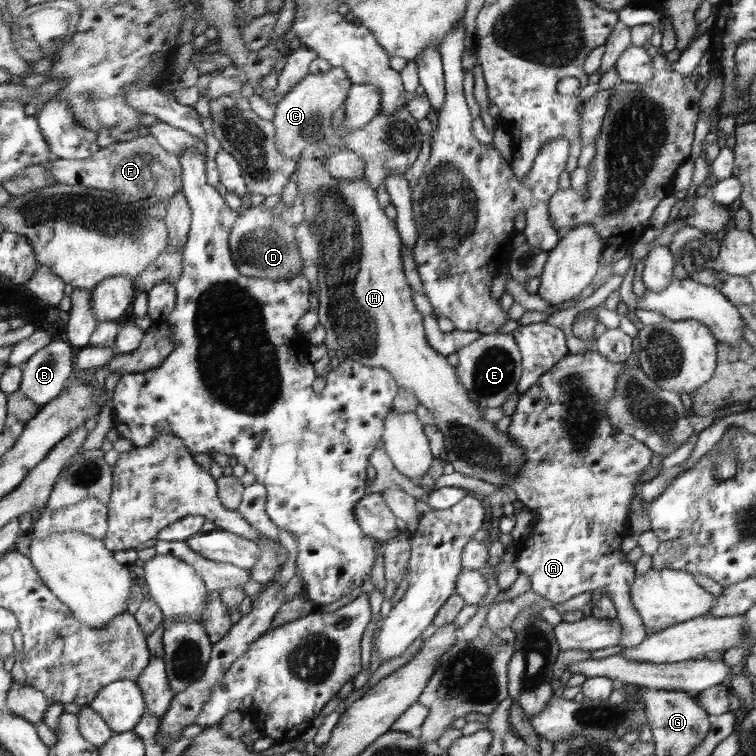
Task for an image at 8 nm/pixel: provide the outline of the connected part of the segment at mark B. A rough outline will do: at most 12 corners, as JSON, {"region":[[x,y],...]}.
{"region":[[52,340],[21,364],[19,390],[45,405],[74,370],[74,348]]}

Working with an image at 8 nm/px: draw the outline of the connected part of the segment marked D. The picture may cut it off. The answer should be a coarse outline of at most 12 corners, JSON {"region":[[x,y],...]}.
{"region":[[274,207],[241,210],[229,237],[242,275],[276,281],[307,265]]}

